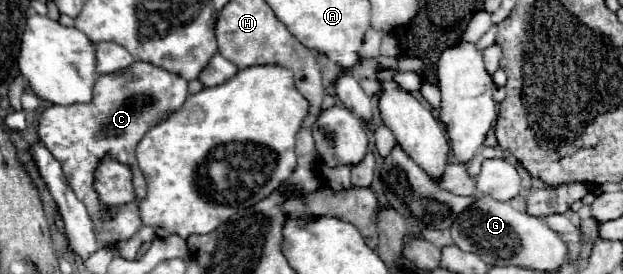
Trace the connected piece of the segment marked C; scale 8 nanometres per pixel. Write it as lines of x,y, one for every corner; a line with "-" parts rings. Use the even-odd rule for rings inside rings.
134,62
132,68
128,66
126,70
120,70
120,72
114,72
114,74
102,74
96,84
94,84
94,98
90,104
72,104
72,106
48,106
40,118
40,126
38,126
38,136
40,140
46,144
46,148
52,152
52,156
62,164
62,170
66,174
66,180
70,184
70,188
76,192
76,196
84,202
84,206
88,208
90,212
90,218
94,222
94,232
96,232
96,240
100,246
114,246
122,240
128,240
134,232
140,230
142,226
142,220
138,216
138,202
146,196
146,180
144,180
144,174
142,170
138,168
136,164
136,158
134,158
134,150
136,150
136,144
140,142
140,138
144,138
144,134
156,126
158,122
166,120
174,110
178,110
178,106
184,104
188,96
188,82
180,76
180,74
174,74
174,72
168,72
168,70
162,70
150,62
-
104,154
112,154
112,158
116,158
118,162
124,162
132,168
134,172
134,190
136,190
136,196
138,200
132,202
132,204
126,204
122,208
110,208
106,210
100,202
98,202
98,196
92,188
92,174
94,174
94,168
98,164
98,160
104,156

